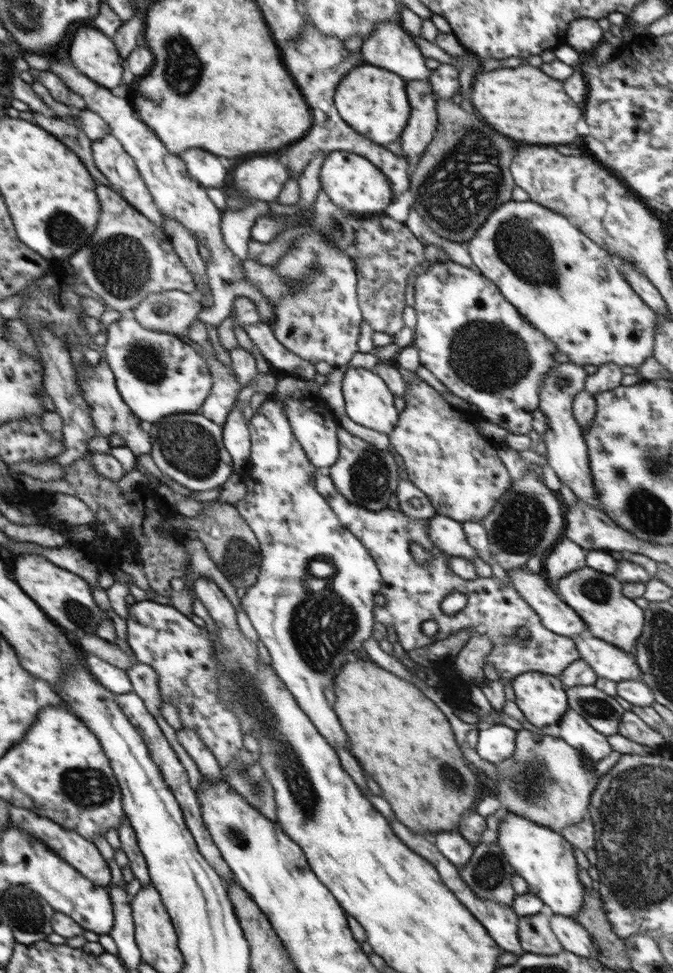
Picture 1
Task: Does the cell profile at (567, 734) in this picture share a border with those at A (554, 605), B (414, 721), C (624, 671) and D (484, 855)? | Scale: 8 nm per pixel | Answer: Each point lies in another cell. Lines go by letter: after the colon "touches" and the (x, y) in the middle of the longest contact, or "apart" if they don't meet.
A: apart
B: apart
C: apart
D: apart

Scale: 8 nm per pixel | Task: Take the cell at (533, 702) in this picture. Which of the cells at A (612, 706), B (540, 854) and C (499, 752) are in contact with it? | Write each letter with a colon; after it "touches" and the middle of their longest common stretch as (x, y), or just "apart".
A: touches (566, 697)
B: apart
C: apart

